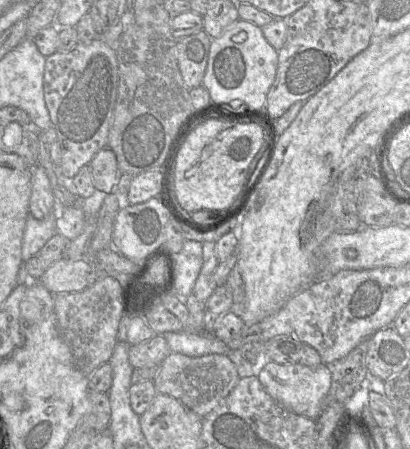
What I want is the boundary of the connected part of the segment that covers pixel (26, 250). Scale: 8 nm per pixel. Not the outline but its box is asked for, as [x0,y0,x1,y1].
[21,211,56,261]

